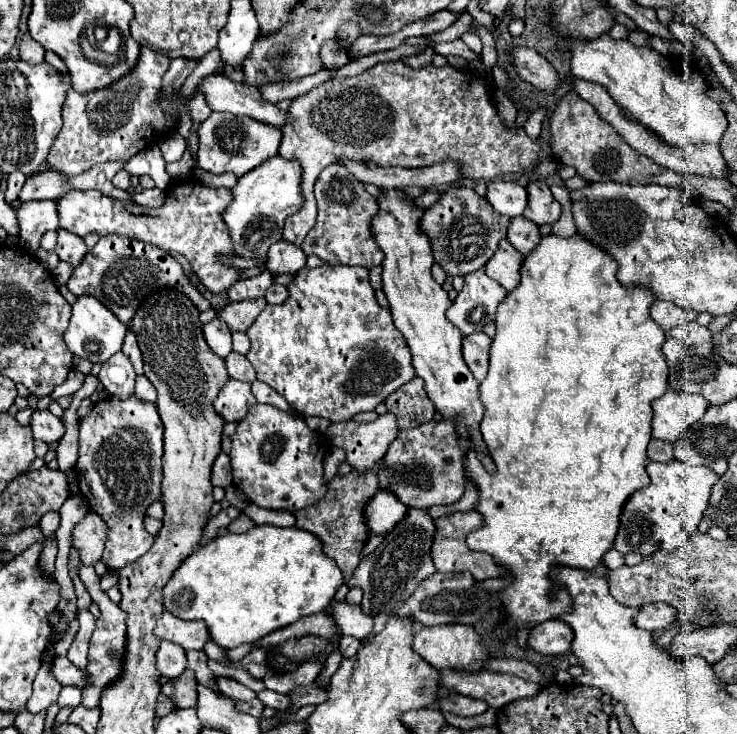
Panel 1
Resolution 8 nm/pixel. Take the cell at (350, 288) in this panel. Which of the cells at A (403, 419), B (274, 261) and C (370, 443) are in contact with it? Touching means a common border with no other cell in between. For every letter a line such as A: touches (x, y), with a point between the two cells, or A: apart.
A: touches (398, 388)
B: touches (298, 269)
C: touches (342, 421)

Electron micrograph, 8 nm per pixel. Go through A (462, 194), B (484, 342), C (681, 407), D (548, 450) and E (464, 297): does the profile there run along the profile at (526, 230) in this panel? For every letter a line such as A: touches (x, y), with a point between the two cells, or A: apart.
A: touches (508, 227)
B: apart
C: apart
D: touches (535, 248)
E: apart

